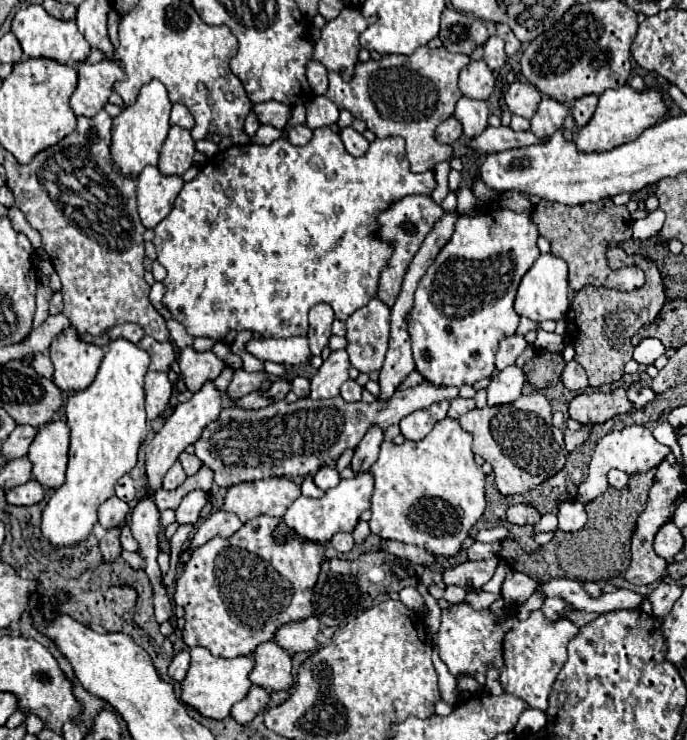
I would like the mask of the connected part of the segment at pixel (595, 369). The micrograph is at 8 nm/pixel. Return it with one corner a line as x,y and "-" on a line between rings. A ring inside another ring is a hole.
617,249
609,251
611,267
619,269
625,265
639,265
643,267
647,275
647,283
641,289
623,293
615,289
605,289
605,287
595,287
595,285
585,285
583,289
575,291
571,295
569,303
569,313
567,313
567,341
575,347
575,361
581,363
589,375
589,385
591,387
601,387
601,385
613,385
623,377
623,367
627,361
633,357
633,345
631,337
647,323
655,321
657,315
661,313
665,305
665,287
661,273
657,265
645,257
645,255
631,255
625,257
625,253
619,253

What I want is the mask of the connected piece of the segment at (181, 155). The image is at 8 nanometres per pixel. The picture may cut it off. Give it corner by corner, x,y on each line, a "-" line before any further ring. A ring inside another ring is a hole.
173,125
161,147
159,169
165,175
183,175
193,165
193,155
195,141
191,133
179,125

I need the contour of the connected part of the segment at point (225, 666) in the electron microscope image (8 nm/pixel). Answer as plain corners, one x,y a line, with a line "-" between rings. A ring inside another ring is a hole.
193,647
191,649
191,665
187,671
185,681
181,683
181,699
195,707
203,717
209,719
225,719
229,717
231,707
245,699
251,689
251,671
255,667
255,661
251,657
233,657
233,659
221,659
213,657
205,647

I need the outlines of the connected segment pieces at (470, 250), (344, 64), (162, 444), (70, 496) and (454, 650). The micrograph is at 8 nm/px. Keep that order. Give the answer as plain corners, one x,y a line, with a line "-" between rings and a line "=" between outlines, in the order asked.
507,207
485,211
479,215
461,215
455,223
455,233
449,243
439,251
427,273
421,277
415,301
407,313
407,331
413,345
413,359
417,371
435,385
473,385
479,379
493,375
495,353
503,337
513,335
519,325
519,315
513,309
515,293
521,277
537,261
537,223
531,221
531,213
515,213
=
345,7
339,17
327,21
321,29
321,39
314,45
313,59
323,63
327,71
351,79
361,49
359,35
377,20
376,16
363,17
357,7
=
205,381
203,387
197,393
193,393
193,397
189,401
179,403
175,407
175,411
163,423
161,431
155,433
155,437
151,439
151,443
145,447
145,453
147,453
147,457
145,457
145,461
147,461
147,479
149,479
151,493
155,493
161,487
163,475
177,461
179,453
185,451
187,445
193,445
201,437
203,429
209,423
213,423
215,419
219,419
221,409
223,409
223,393
215,387
215,381
=
123,337
113,339
107,345
107,353
103,357
103,363
99,367
95,381
87,389
77,391
73,397
69,397
65,407
67,425
71,429
67,479
65,479
65,485
61,485
49,499
47,507
43,509
43,521
41,521
41,531
53,545
57,547
77,545
79,541
87,539
93,525
97,523
97,507
115,495
113,493
115,483
137,465
139,447
147,437
147,419
145,419
145,405
143,405
145,403
143,377
147,369
149,369
147,351
139,349
135,343
=
455,603
443,609
441,615
441,627
439,627
439,657
447,665
449,673
459,677
475,677
477,673
487,673
487,667
493,667
499,671
499,683
505,689
505,693
511,693
519,699
523,699
529,707
535,709
547,709
547,697
551,691
551,685
567,661
567,643
577,635
577,627
571,621
559,619
551,621
543,615
543,611
533,611
529,619
521,621
517,615
503,615
499,619
491,609
473,609
469,603

